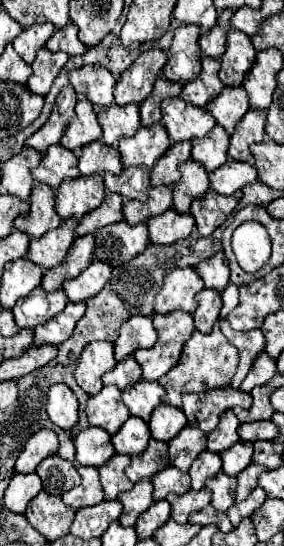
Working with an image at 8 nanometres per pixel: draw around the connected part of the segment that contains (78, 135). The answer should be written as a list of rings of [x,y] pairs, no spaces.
[[[80,100],[76,104],[76,116],[68,122],[60,144],[72,152],[80,152],[82,144],[100,140],[100,136],[102,136],[102,128],[96,120],[92,104],[88,100]]]

